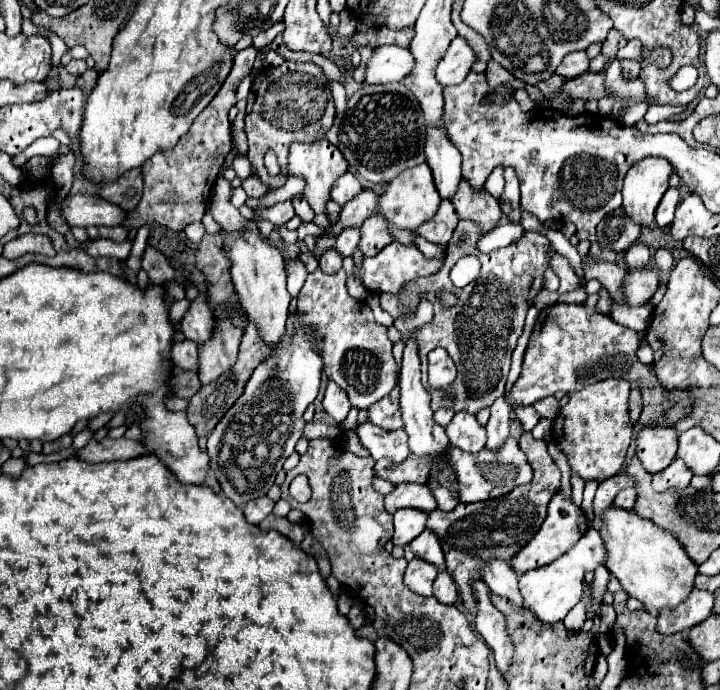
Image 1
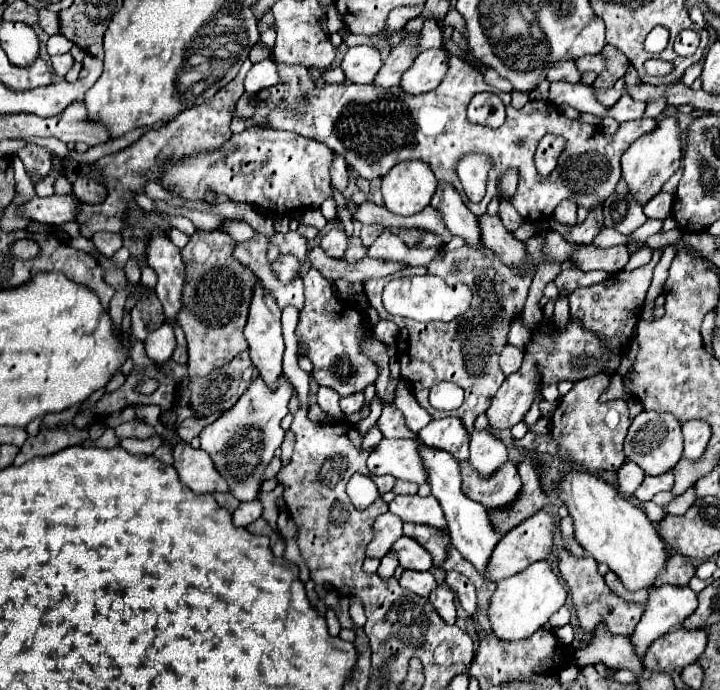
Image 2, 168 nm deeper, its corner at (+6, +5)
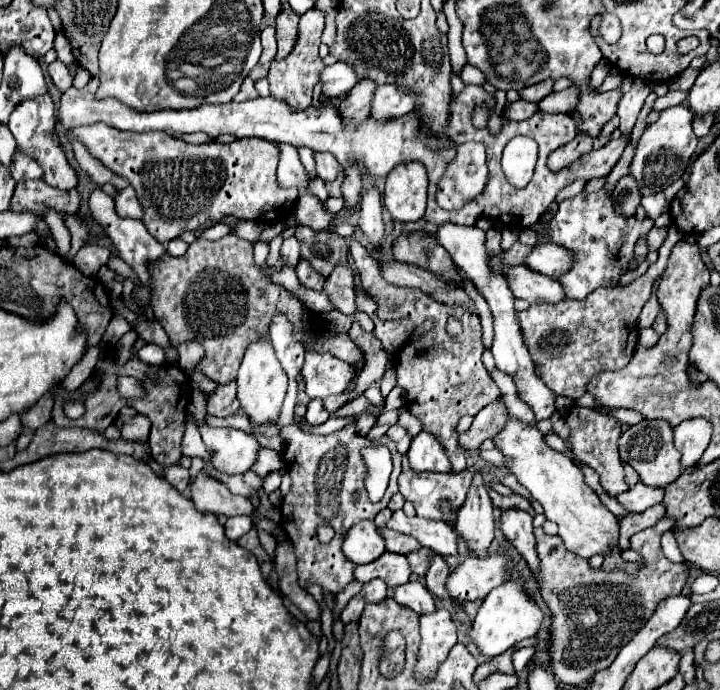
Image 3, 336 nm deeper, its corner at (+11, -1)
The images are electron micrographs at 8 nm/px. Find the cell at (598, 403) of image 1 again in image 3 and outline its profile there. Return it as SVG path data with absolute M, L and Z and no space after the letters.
M584 406L570 408L570 412L566 414L566 424L570 428L572 454L600 474L600 484L610 496L618 496L618 494L626 492L628 486L624 482L624 468L622 468L620 454L618 454L618 438L622 434L622 428L620 428L622 424L612 416L600 414L596 410L584 408Z

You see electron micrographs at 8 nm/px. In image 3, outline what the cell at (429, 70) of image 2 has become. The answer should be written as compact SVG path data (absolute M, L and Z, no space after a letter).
M382 84L372 102L370 114L378 120L388 120L396 116L404 116L416 106L416 92L414 90L400 90L400 86Z

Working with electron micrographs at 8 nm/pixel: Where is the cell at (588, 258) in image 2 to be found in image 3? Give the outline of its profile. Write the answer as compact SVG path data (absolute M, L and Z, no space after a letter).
M550 242L544 246L536 246L532 254L524 260L524 264L536 272L548 274L552 278L560 278L560 274L564 274L564 270L572 266L572 254L568 254L564 246L556 246L554 242Z

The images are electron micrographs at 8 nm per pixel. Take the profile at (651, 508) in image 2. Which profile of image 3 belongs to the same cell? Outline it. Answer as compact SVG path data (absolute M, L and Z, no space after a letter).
M668 530L664 536L662 536L662 552L672 560L672 562L684 562L678 546L676 546L676 540L674 540L674 534L672 530Z

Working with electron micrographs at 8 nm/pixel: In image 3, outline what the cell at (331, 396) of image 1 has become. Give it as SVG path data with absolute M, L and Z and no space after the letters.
M318 398L318 400L310 400L308 412L306 412L306 420L308 420L312 426L316 426L316 424L324 424L328 418L330 418L330 412L324 408L322 400L320 400L320 398Z

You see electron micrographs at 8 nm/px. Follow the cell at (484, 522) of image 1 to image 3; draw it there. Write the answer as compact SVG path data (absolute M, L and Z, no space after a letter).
M380 528L380 532L384 534L386 538L386 548L390 552L398 552L398 554L410 554L410 552L416 552L420 550L420 542L408 538L406 534L400 534L400 532L394 532L394 530L388 530L388 528Z

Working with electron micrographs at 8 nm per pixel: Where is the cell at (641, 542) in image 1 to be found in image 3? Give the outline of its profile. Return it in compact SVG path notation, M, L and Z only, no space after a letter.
M512 418L508 426L494 438L496 448L510 458L508 468L514 472L518 482L538 500L544 508L548 520L556 522L566 548L576 552L582 558L592 558L594 554L608 556L612 548L618 546L620 538L620 518L616 518L598 498L598 494L584 482L582 470L572 464L566 454L554 452L546 442L542 432L536 426L526 426L520 420Z

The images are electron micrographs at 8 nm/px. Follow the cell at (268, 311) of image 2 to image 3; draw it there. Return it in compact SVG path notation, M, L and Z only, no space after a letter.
M262 334L260 340L256 340L248 346L244 360L240 364L240 370L238 370L236 382L238 382L238 398L240 398L240 404L246 410L246 414L256 424L264 424L268 420L276 422L276 416L284 402L288 382L286 382L286 374L280 366L280 360L276 358L276 350L274 350L268 334Z

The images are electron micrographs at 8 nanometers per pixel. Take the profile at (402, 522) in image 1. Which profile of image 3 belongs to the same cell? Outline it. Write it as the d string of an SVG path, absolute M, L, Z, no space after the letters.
M358 522L346 534L344 544L342 544L342 552L354 564L374 562L376 558L380 558L380 554L386 552L384 536L380 534L380 530L374 522Z

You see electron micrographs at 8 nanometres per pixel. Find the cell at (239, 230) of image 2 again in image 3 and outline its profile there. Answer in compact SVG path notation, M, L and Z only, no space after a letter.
M257 241L253 244L253 250L256 265L262 270L262 272L264 272L264 274L268 275L270 273L270 269L266 268L265 262L269 253L269 245Z

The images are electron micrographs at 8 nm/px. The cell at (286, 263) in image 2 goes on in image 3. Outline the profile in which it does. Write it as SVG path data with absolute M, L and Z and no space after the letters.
M224 236L218 242L198 240L190 244L188 252L180 258L164 254L152 266L154 300L152 308L168 332L172 344L198 342L204 348L204 358L196 370L206 374L218 384L228 384L236 378L248 342L268 332L270 318L284 312L302 340L304 308L298 298L282 284L274 284L254 262L252 242L236 236Z

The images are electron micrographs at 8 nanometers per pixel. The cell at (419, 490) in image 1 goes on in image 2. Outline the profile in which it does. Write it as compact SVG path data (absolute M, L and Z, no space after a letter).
M395 496L389 504L389 512L399 516L403 522L415 522L415 524L425 524L433 526L441 532L449 532L445 514L441 512L441 506L437 504L437 498L427 496Z

